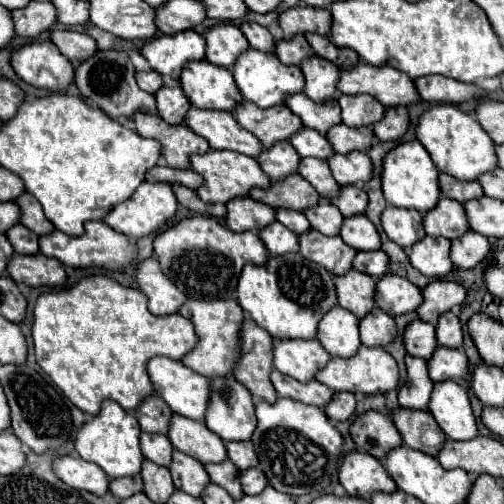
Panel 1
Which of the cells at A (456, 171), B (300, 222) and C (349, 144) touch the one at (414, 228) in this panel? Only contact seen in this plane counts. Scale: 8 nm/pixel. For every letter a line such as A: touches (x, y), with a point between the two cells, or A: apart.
A: apart
B: apart
C: apart

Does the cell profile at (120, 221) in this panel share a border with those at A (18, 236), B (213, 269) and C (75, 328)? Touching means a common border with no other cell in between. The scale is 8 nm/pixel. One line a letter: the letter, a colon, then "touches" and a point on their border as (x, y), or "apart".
A: apart
B: touches (165, 227)
C: apart

